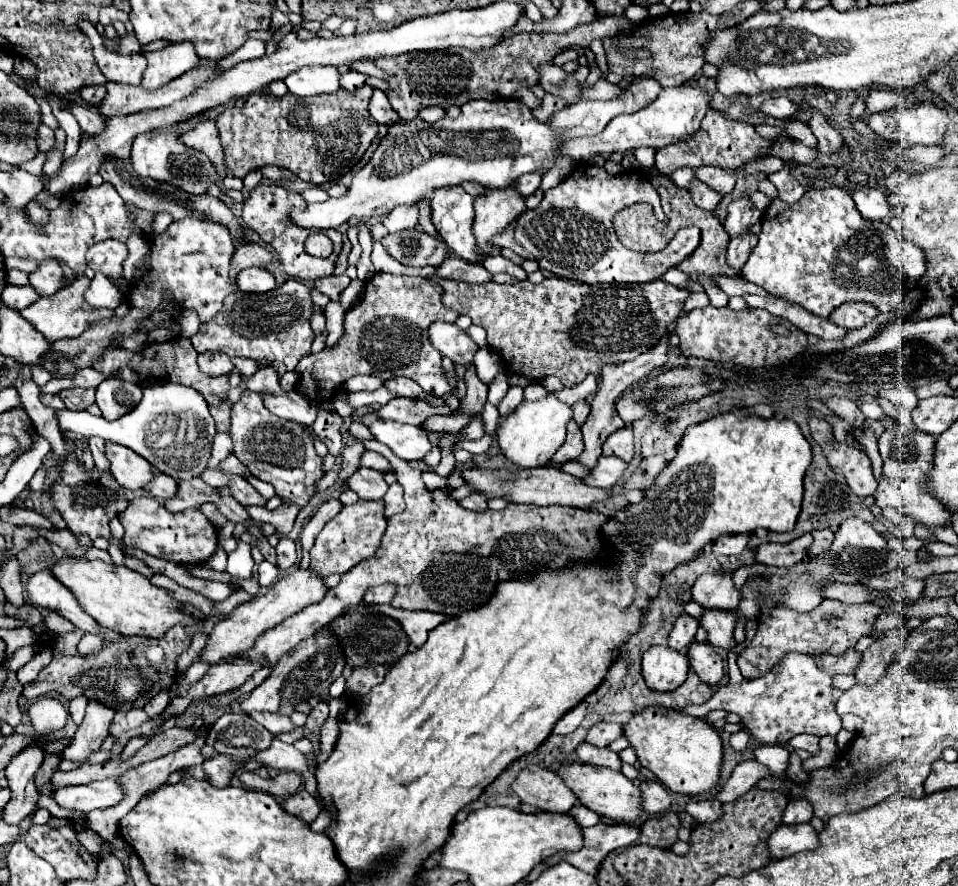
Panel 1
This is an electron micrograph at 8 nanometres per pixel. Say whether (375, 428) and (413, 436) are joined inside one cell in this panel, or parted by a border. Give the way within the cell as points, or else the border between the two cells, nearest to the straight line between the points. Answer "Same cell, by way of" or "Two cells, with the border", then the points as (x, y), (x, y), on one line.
Same cell, by way of (394, 434)

